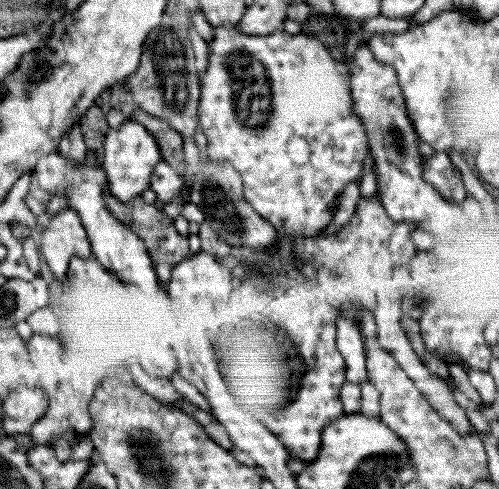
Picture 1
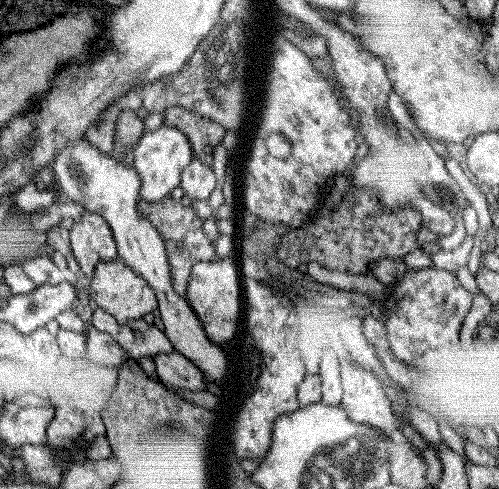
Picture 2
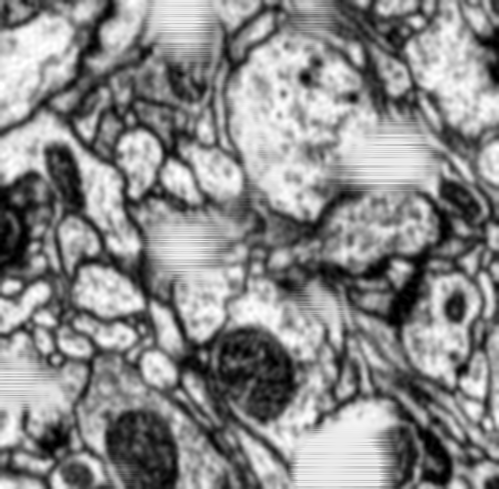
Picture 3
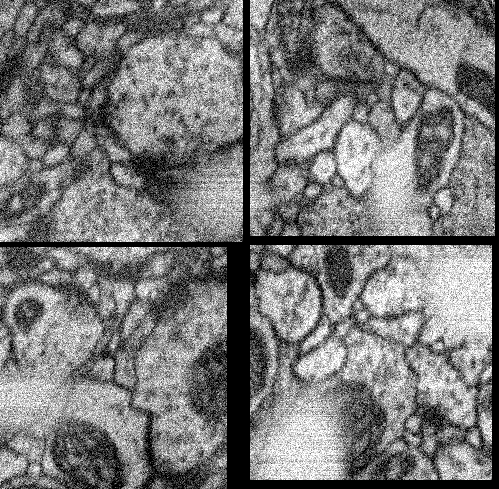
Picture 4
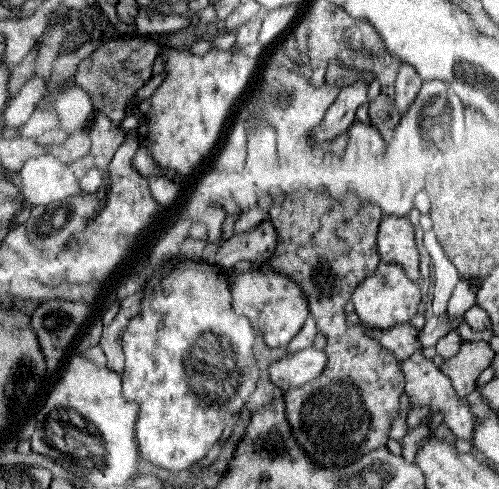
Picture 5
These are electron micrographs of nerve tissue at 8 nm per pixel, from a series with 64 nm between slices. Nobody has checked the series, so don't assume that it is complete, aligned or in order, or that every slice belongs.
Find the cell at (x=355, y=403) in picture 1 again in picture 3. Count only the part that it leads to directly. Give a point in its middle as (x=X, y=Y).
(x=346, y=389)

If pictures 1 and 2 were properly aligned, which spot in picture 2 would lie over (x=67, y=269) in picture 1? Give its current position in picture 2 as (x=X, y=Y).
(x=94, y=268)

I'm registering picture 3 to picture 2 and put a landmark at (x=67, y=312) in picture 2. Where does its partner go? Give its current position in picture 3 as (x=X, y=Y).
(x=47, y=310)

